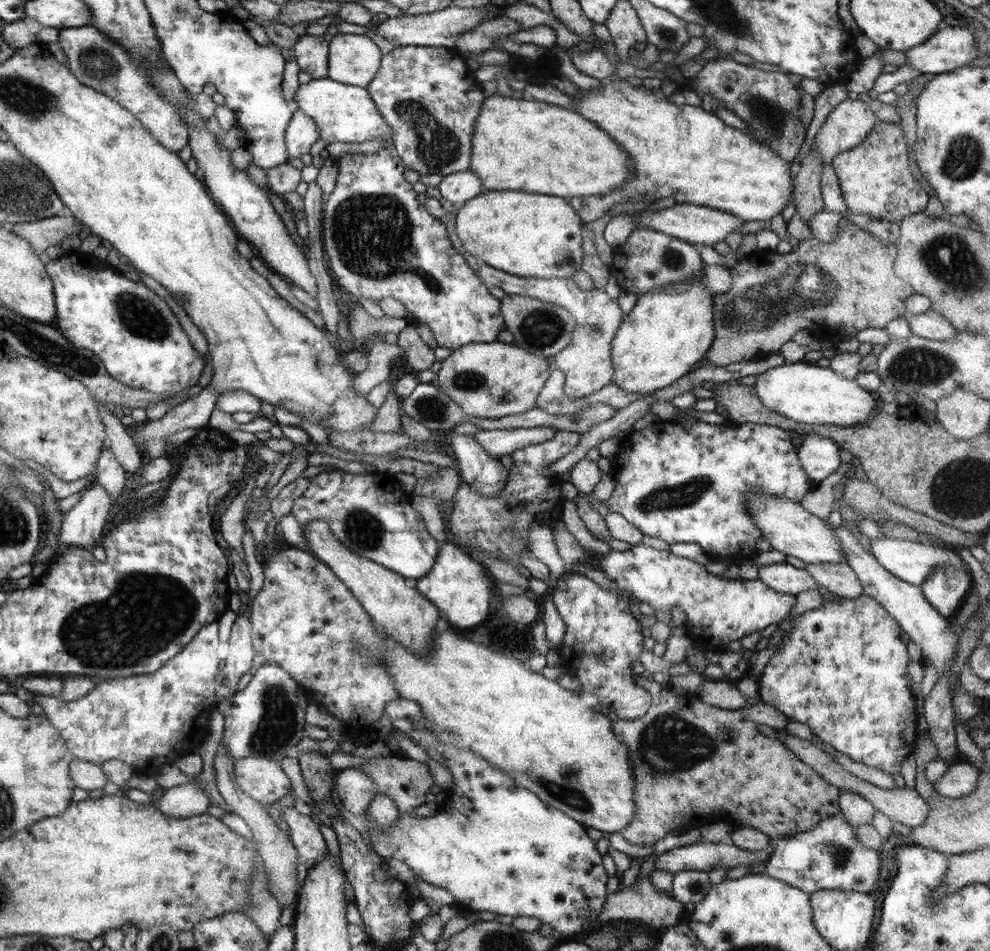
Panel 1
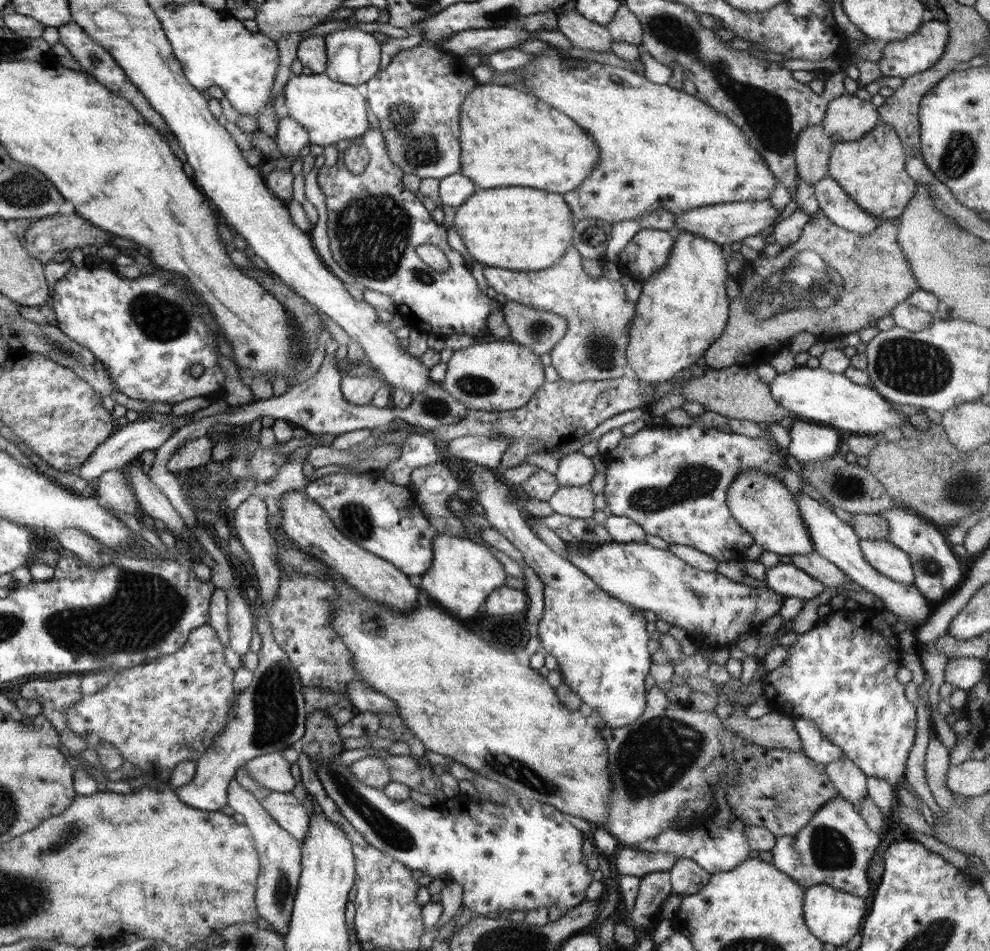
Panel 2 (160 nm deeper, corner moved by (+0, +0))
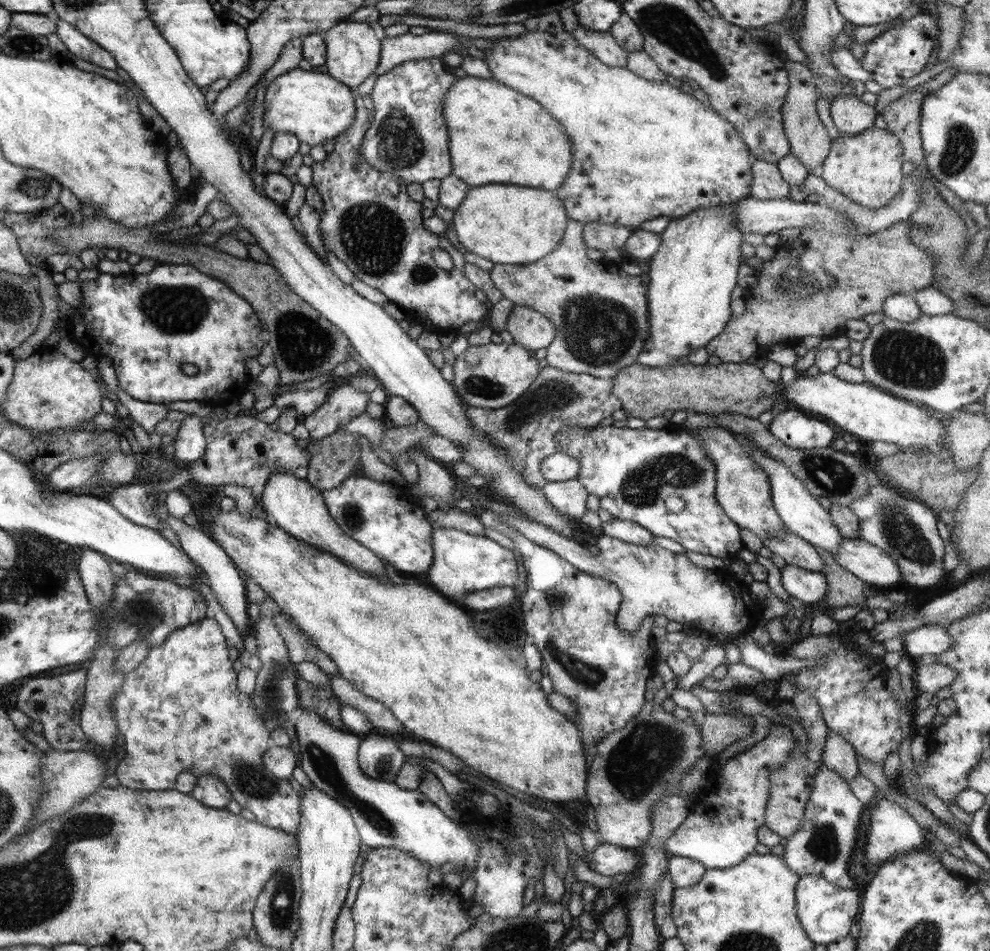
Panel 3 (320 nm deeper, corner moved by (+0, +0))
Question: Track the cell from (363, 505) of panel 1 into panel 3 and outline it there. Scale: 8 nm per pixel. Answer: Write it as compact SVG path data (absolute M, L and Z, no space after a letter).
M350 477L336 488L322 493L328 510L342 530L379 556L395 574L420 574L430 570L434 526L427 519L420 499L408 488L366 477Z

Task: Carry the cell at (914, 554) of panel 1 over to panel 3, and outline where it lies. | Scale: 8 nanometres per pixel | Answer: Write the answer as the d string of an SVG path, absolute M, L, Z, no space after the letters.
M842 538L840 548L833 554L835 561L865 583L898 586L901 572L891 556L861 539Z

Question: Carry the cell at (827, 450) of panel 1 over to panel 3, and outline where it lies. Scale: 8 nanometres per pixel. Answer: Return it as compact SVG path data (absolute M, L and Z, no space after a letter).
M788 405L785 412L774 416L774 420L768 424L768 431L784 445L796 449L832 447L835 441L834 436L836 436L836 432L832 430L827 422L818 420L814 416L810 417L803 411L790 405Z

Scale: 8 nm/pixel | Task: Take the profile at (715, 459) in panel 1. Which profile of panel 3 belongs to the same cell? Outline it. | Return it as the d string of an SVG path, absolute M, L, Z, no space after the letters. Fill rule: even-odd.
M598 425L594 428L564 428L564 430L556 436L556 441L558 441L558 452L568 454L568 456L576 459L576 461L580 463L580 474L578 474L577 480L582 483L582 486L587 489L589 494L592 496L598 496L600 508L607 510L613 518L638 523L640 526L643 526L643 528L646 528L646 530L648 530L654 537L669 538L679 543L686 550L716 556L716 558L723 558L725 560L736 558L739 551L744 548L740 537L741 528L735 522L732 522L731 518L728 518L728 515L716 500L716 467L714 467L714 463L708 459L708 454L706 454L704 447L702 447L702 441L700 441L696 435L692 435L690 431L684 430L684 428L681 427L678 428L672 426L661 430L651 430L647 427L640 428L640 430L632 430L632 428L628 427L615 428L613 425ZM668 495L679 496L682 498L685 502L685 509L678 513L670 511L666 507L666 502L664 501L668 498Z

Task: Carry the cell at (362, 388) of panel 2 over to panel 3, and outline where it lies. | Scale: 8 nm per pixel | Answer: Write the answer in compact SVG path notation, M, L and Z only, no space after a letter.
M349 384L340 386L332 390L326 402L316 412L303 418L301 422L308 429L312 440L321 440L364 414L369 402L371 400L368 393L356 390Z

